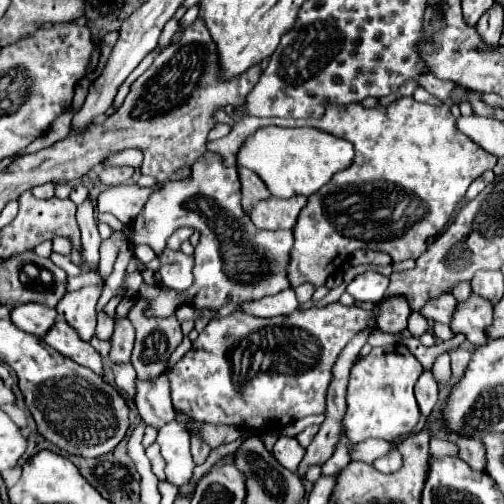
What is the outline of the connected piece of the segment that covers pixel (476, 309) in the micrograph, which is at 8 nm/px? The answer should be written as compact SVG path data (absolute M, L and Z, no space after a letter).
M471 293L467 301L457 303L449 327L453 333L463 333L469 343L483 345L489 341L485 337L485 327L489 327L489 321L493 321L493 303L477 293Z

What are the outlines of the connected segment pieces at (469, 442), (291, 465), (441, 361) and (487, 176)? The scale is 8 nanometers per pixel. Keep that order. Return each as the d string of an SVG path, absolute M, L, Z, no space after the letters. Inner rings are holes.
M457 435L455 443L459 447L459 459L463 459L473 471L485 469L485 447L481 445L481 441L477 441L473 437Z
M279 437L273 447L273 457L287 469L295 473L301 457L305 455L305 449L299 445L295 437Z
M443 353L443 355L439 355L439 357L435 359L435 363L433 363L433 367L431 367L431 373L433 373L437 385L441 385L441 387L449 385L451 369L449 369L449 355L447 355L447 353Z
M484 172L471 183L464 198L460 201L460 204L473 200L489 183L491 183L491 181L493 181L493 179L495 179L494 172Z

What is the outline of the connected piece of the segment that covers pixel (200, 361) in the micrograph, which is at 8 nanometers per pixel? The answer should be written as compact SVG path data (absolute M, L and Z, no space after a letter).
M341 303L311 307L307 311L269 319L249 317L245 313L231 313L227 317L211 319L211 323L193 341L189 353L185 353L169 371L173 407L175 411L185 413L195 421L261 431L277 431L287 423L303 419L307 415L325 413L327 389L333 379L331 369L339 353L357 333L373 323L375 319L371 311L365 311L357 305L345 307Z

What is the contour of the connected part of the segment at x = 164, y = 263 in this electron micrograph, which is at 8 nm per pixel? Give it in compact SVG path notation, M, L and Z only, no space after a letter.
M167 249L161 257L161 281L165 285L169 285L171 289L177 289L177 291L185 291L189 289L189 285L193 285L193 257L187 257L183 255L181 251L171 251Z

